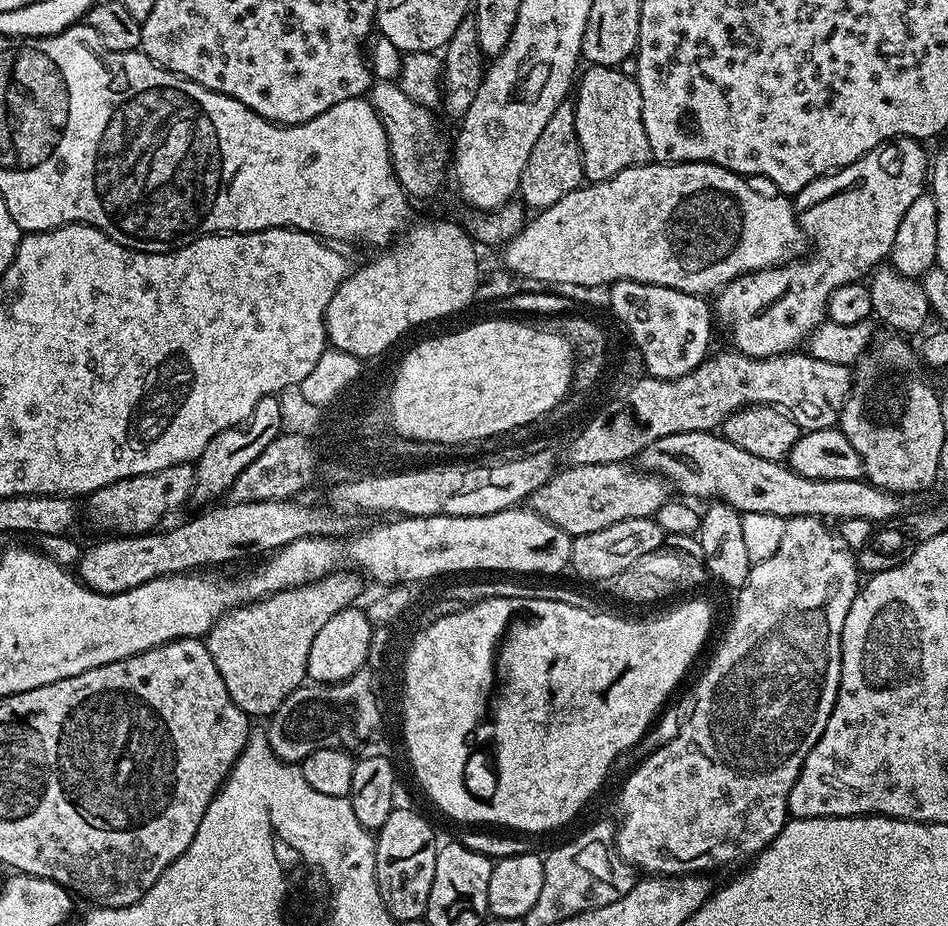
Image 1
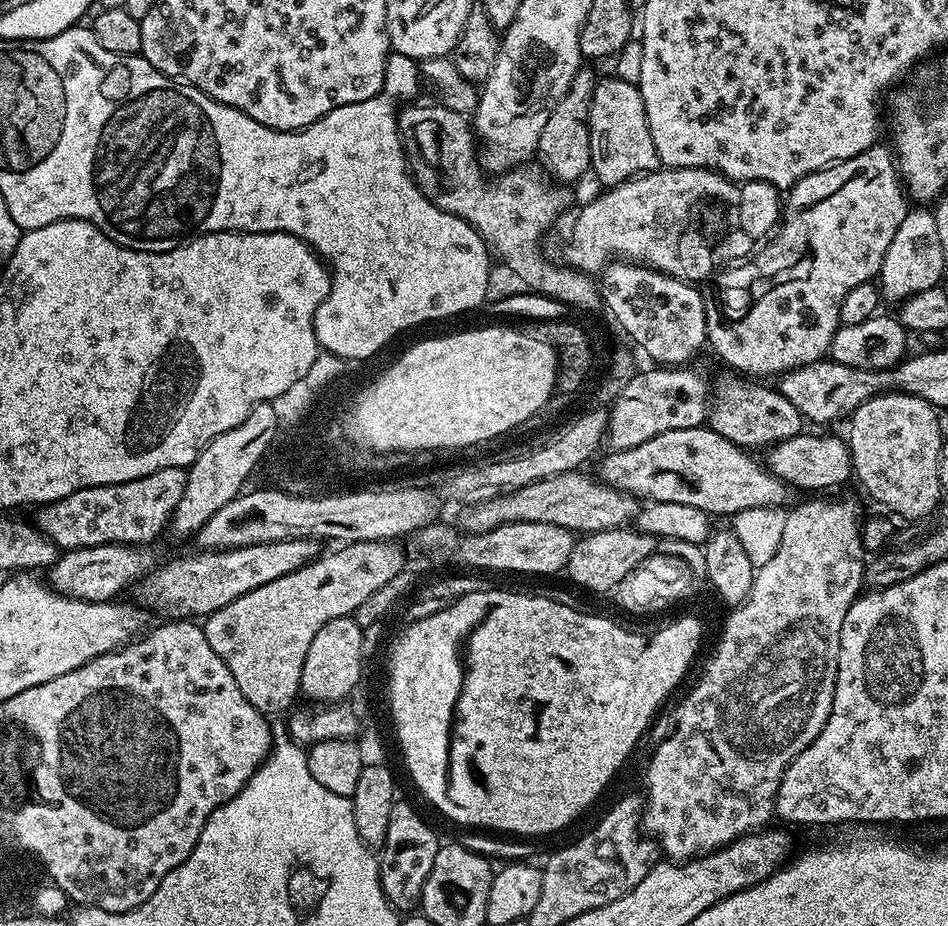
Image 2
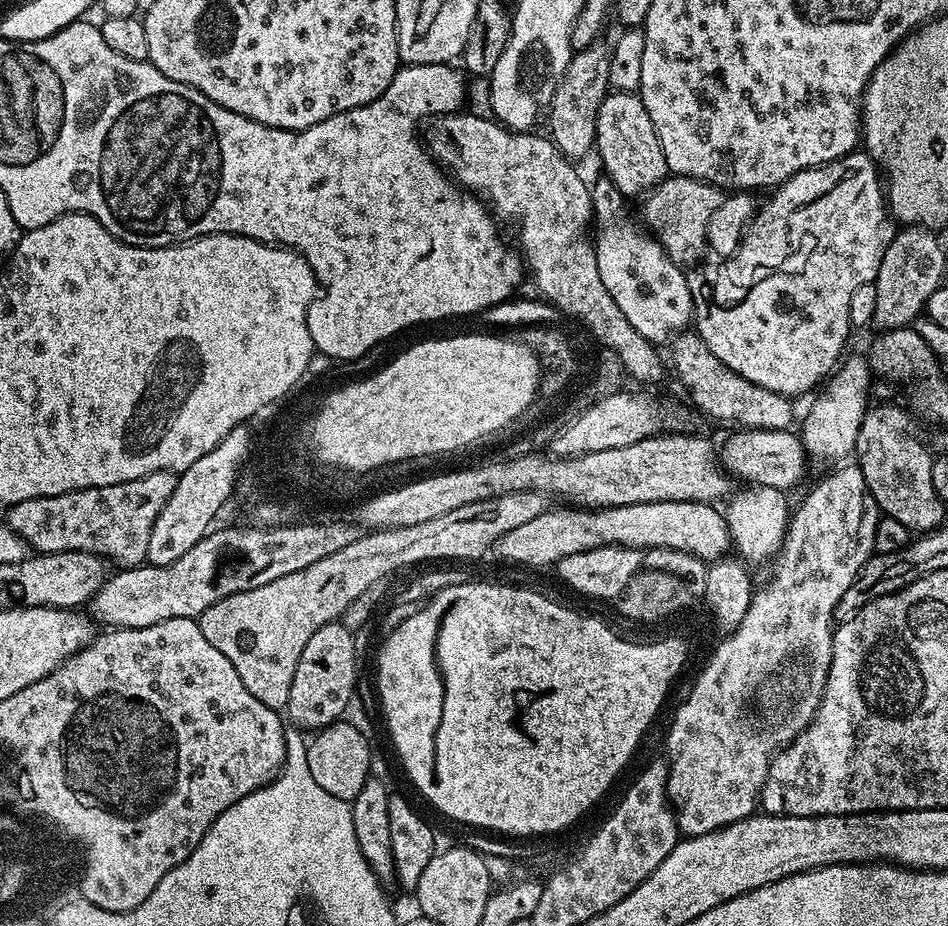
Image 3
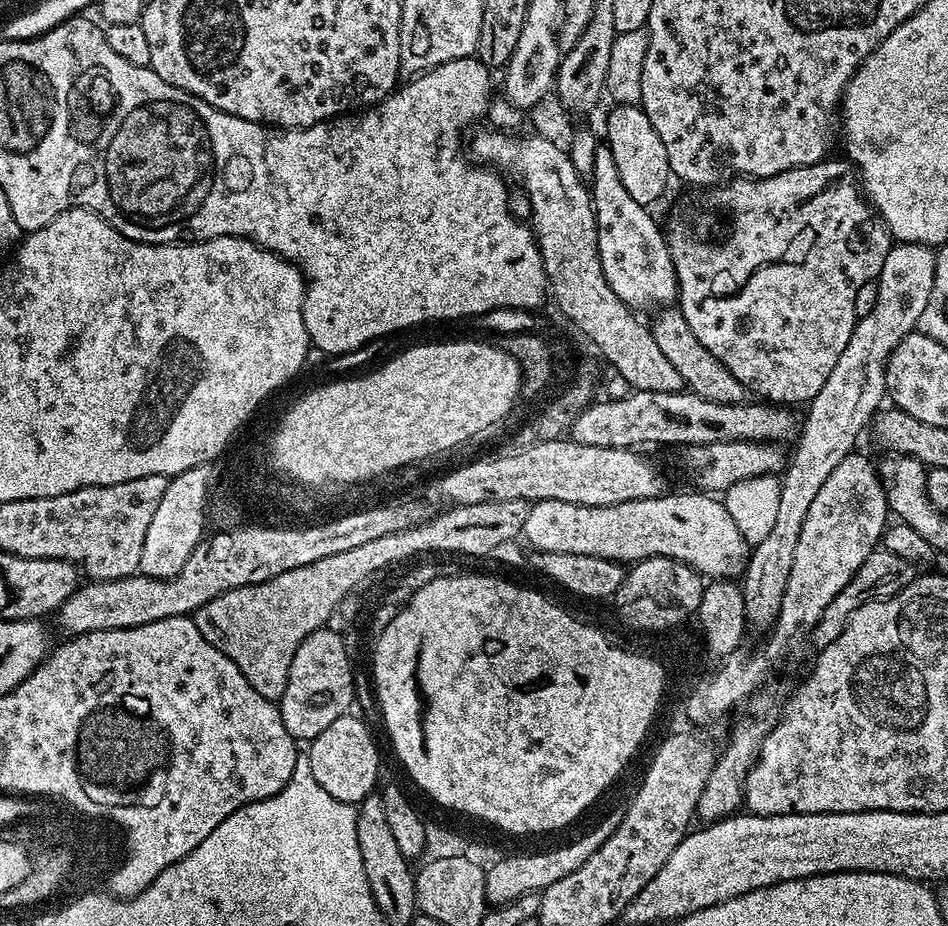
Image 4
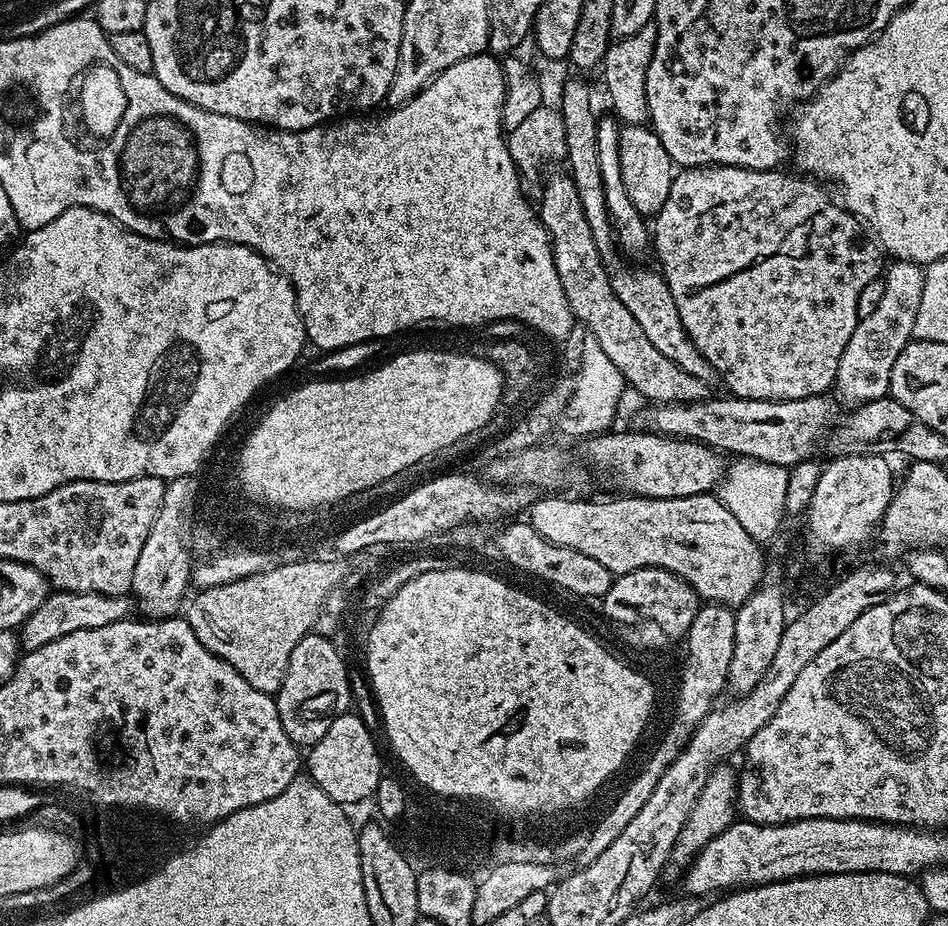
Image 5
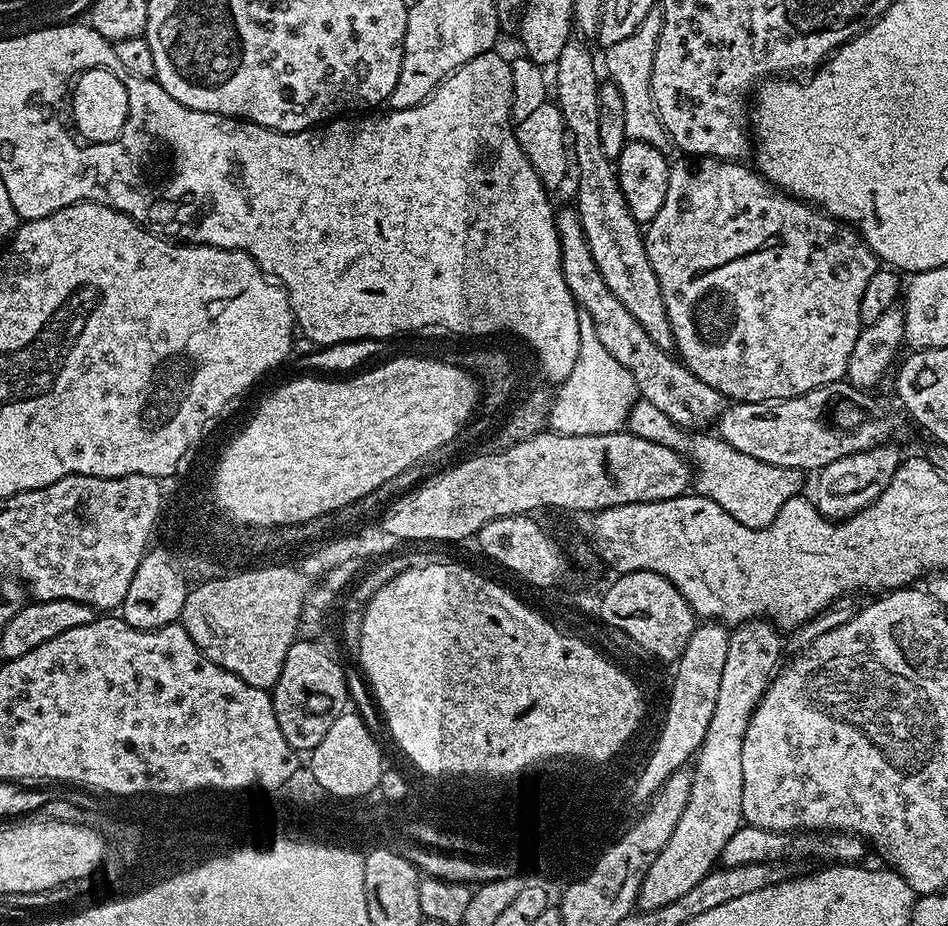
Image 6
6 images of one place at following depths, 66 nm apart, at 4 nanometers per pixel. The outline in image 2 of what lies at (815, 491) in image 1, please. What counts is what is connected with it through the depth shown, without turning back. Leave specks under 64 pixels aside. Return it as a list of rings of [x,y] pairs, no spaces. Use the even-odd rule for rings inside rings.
[[[701,426],[690,429],[666,430],[649,441],[642,442],[633,449],[609,451],[608,457],[600,464],[599,479],[616,488],[619,492],[628,492],[644,502],[678,502],[678,506],[694,506],[707,512],[709,517],[737,516],[742,510],[754,508],[780,508],[789,503],[790,489],[774,473],[769,472],[763,463],[754,460],[745,449],[734,442],[722,438],[713,428]]]

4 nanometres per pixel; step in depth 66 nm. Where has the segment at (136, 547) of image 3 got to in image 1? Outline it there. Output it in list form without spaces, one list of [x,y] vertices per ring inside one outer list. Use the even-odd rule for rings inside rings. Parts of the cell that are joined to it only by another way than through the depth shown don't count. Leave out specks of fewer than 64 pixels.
[[[191,463],[175,464],[166,466],[166,470],[131,476],[110,486],[102,486],[87,497],[88,520],[100,534],[139,536],[142,532],[159,529],[165,523],[164,516],[189,503],[195,485],[196,469]]]

